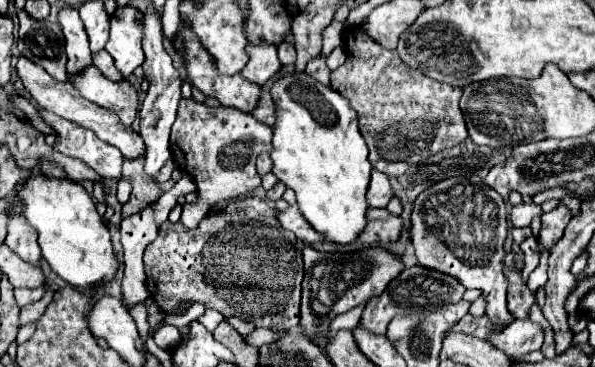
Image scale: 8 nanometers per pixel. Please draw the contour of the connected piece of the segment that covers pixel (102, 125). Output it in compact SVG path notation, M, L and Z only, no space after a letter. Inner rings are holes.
M19 58L19 62L17 62L17 74L23 80L25 88L29 90L29 94L33 96L33 100L37 102L37 106L41 106L41 108L45 108L45 110L49 110L49 112L53 112L53 114L57 114L61 118L73 120L79 126L85 126L85 128L93 130L103 142L117 146L121 150L121 154L125 158L129 158L129 160L145 156L145 144L143 144L141 136L133 128L123 126L111 110L105 110L105 108L101 108L101 106L85 100L75 90L75 86L69 80L67 82L57 82L53 76L49 76L49 72L45 72L45 68L39 68L37 64L33 64L27 58Z

